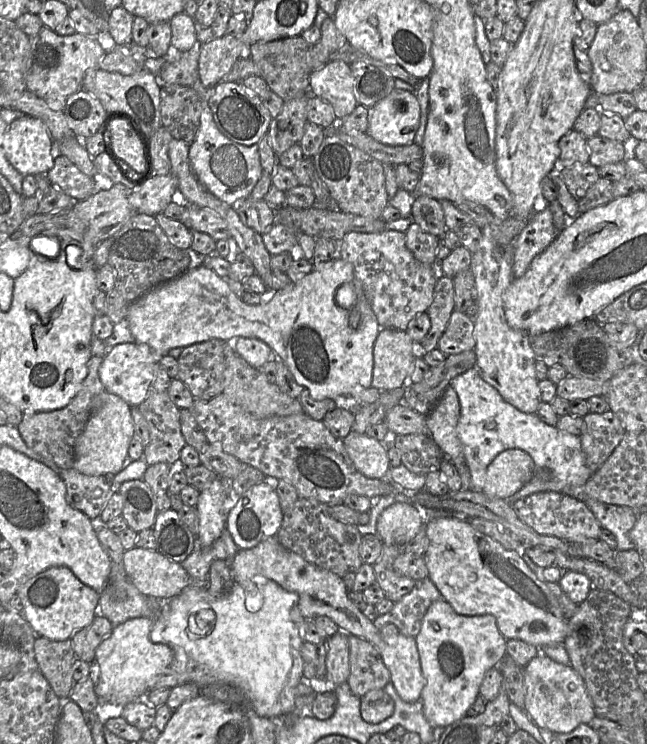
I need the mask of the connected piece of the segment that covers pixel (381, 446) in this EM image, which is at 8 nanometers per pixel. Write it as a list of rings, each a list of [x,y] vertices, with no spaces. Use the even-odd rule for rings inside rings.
[[[354,431],[343,441],[349,458],[361,474],[374,479],[389,478],[391,465],[386,443]]]

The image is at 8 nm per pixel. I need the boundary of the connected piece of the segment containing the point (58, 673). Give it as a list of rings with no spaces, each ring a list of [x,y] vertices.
[[[37,636],[34,643],[35,659],[39,669],[54,693],[61,701],[70,700],[73,679],[73,663],[78,659],[70,639],[53,641]]]

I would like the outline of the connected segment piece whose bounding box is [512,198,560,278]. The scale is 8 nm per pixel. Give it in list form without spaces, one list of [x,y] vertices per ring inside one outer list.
[[[541,198],[537,212],[512,241],[515,278],[523,276],[533,259],[544,252],[560,233],[554,226],[548,203]]]

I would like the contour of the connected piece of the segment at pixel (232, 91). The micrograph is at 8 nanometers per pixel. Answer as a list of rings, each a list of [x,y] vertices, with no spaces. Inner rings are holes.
[[[219,82],[210,90],[208,100],[214,122],[220,132],[230,140],[245,146],[257,145],[262,137],[268,133],[272,120],[262,99],[241,82]]]

